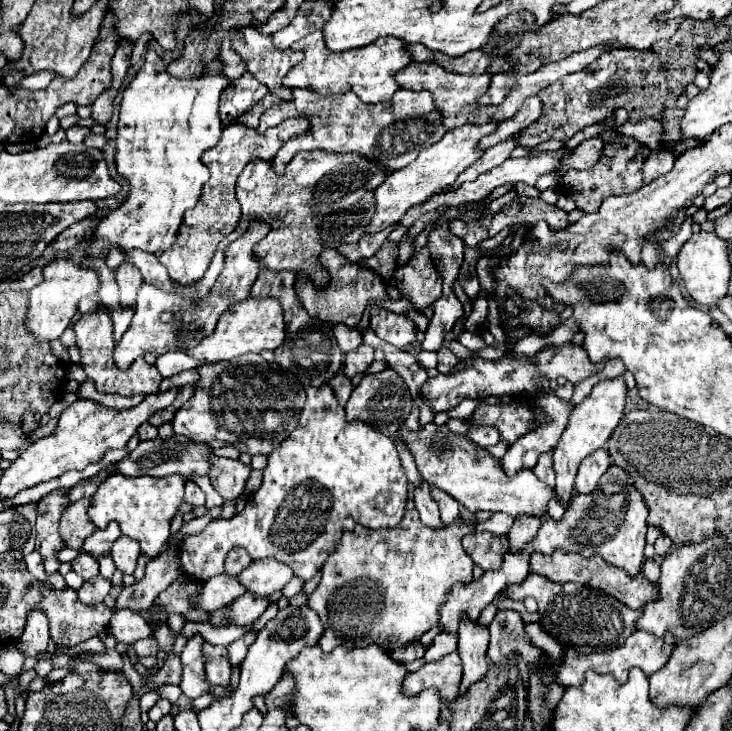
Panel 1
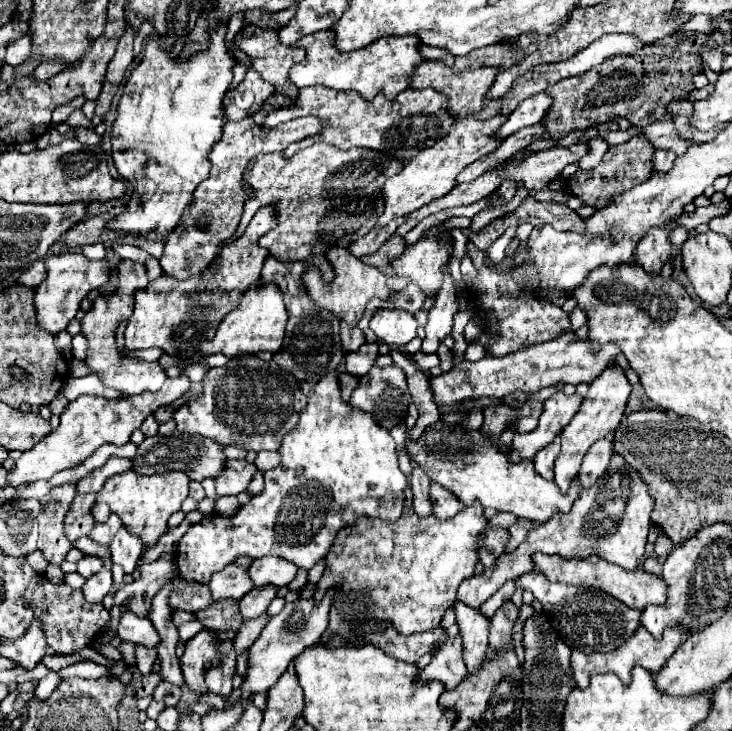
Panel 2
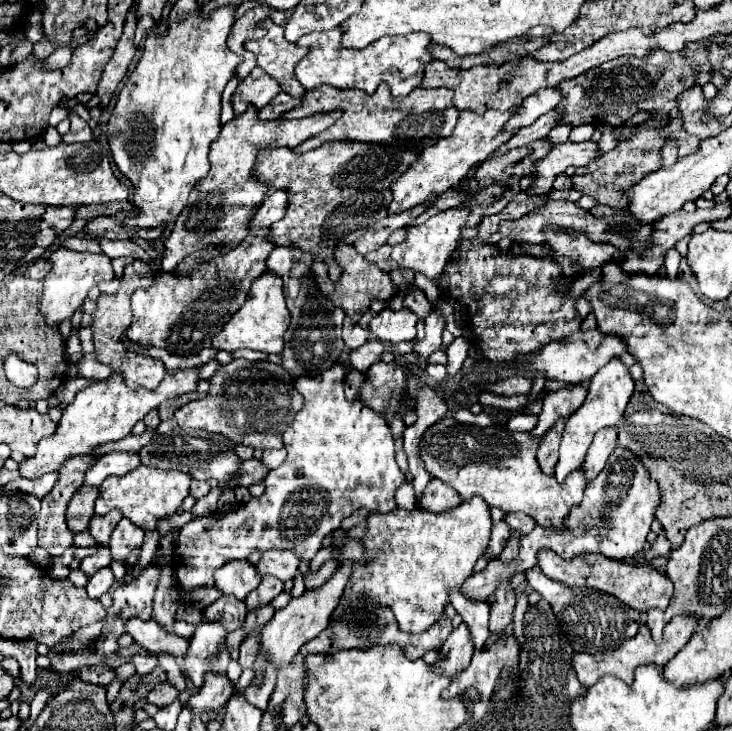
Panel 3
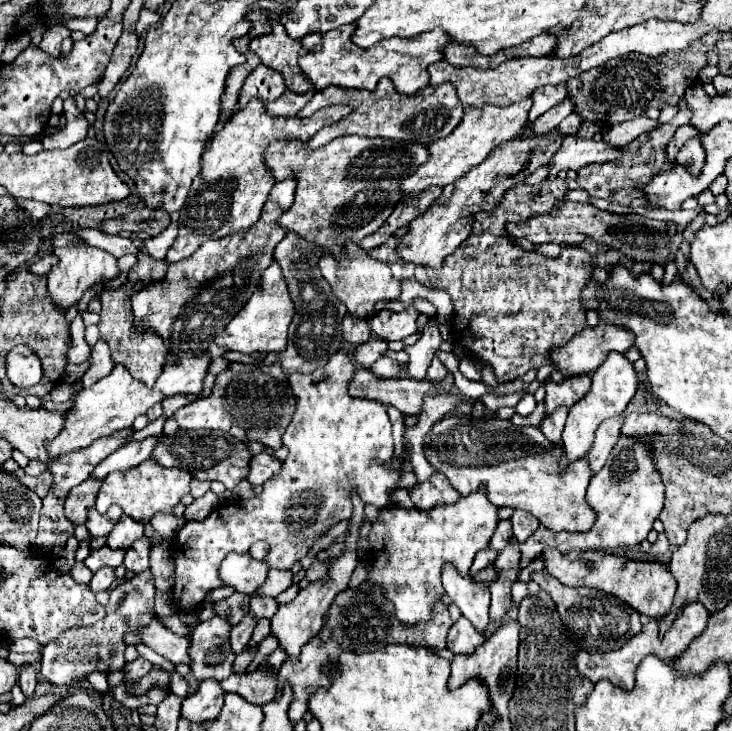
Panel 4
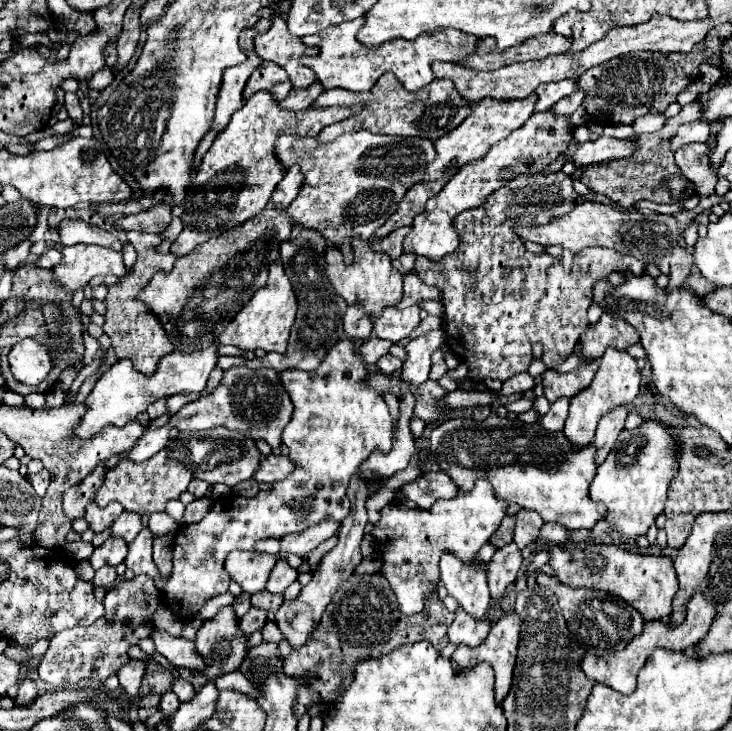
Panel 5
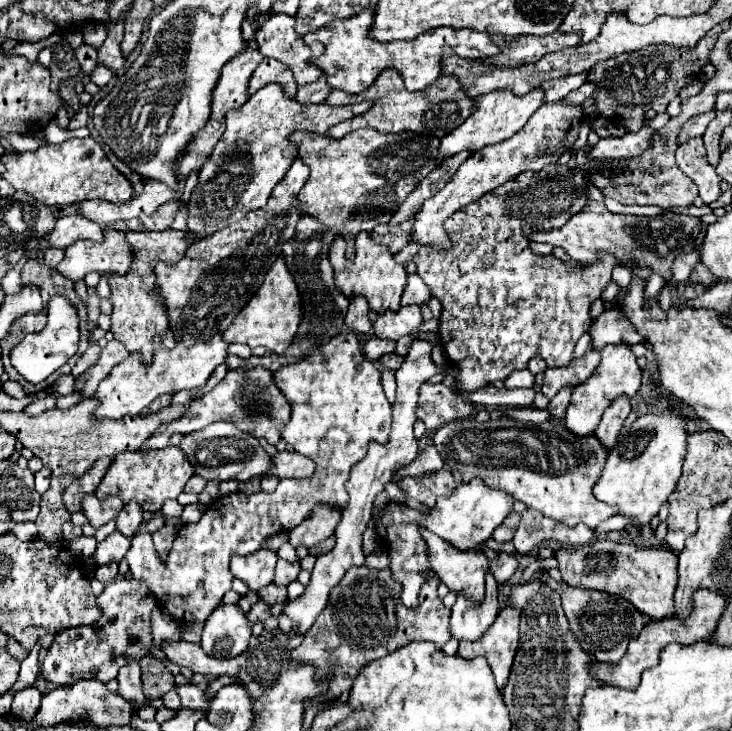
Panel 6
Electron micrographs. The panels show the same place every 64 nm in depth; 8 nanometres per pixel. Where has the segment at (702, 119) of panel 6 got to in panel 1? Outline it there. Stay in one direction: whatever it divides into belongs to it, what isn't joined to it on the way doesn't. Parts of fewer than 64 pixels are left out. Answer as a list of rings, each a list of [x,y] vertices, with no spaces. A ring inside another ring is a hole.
[[[650,152],[650,156],[646,158],[646,162],[644,162],[644,184],[646,182],[652,182],[654,178],[658,178],[658,176],[662,176],[662,174],[666,174],[666,172],[670,172],[672,170],[672,162],[674,160],[674,154],[672,152]]]

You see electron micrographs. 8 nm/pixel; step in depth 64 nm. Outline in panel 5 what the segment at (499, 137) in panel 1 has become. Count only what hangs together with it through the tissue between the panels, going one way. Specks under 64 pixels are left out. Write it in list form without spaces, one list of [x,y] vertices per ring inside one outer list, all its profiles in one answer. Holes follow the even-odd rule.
[[[568,78],[568,80],[560,80],[560,82],[548,82],[548,84],[540,84],[536,88],[538,94],[538,102],[536,102],[536,112],[542,112],[546,108],[552,108],[560,98],[570,96],[576,90],[578,80],[576,78]]]

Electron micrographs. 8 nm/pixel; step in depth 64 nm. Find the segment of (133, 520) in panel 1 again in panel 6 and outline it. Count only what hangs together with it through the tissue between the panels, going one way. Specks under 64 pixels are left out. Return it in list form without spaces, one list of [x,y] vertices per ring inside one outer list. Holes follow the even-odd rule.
[[[168,446],[150,452],[122,452],[112,460],[106,476],[96,488],[96,496],[102,500],[108,496],[118,496],[122,502],[136,500],[144,510],[158,512],[164,500],[180,496],[192,474],[194,466],[188,462],[184,450],[178,446]]]

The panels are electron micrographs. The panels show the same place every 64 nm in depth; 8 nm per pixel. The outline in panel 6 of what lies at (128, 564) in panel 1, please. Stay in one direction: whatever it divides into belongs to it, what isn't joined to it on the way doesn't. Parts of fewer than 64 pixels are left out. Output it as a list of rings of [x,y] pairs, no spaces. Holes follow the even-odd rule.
[[[130,500],[128,504],[124,504],[122,512],[118,514],[116,518],[116,524],[118,524],[118,530],[124,534],[124,536],[134,536],[136,534],[136,528],[138,524],[142,522],[142,514],[144,510],[140,508],[140,504],[136,504],[136,500]]]

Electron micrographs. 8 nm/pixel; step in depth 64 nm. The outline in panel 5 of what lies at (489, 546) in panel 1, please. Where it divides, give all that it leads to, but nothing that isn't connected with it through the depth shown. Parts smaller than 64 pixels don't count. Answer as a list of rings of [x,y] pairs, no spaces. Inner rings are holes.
[[[504,516],[500,528],[492,534],[492,540],[490,542],[494,546],[498,546],[498,548],[510,544],[512,542],[512,536],[514,536],[514,524],[516,524],[516,516]]]

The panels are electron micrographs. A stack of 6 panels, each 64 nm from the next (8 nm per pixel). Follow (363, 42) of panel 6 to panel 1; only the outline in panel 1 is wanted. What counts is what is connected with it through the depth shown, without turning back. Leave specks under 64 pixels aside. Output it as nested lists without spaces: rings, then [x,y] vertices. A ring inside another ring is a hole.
[[[316,30],[296,44],[290,46],[292,50],[302,50],[304,60],[284,76],[284,84],[288,88],[312,88],[320,94],[340,94],[340,92],[356,92],[358,98],[366,104],[370,102],[388,102],[392,100],[394,92],[400,90],[400,84],[396,82],[396,74],[404,70],[408,64],[412,64],[412,56],[408,52],[408,46],[404,40],[394,38],[394,36],[384,36],[364,48],[356,50],[346,50],[346,52],[332,52],[326,46],[324,32]]]

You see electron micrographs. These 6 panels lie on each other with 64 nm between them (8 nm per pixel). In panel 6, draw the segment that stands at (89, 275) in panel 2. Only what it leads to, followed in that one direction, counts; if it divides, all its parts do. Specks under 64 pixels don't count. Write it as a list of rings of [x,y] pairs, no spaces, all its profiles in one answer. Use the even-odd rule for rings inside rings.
[[[104,230],[102,242],[78,240],[66,248],[58,270],[72,282],[84,278],[88,272],[120,272],[124,274],[136,260],[134,248],[122,230]]]

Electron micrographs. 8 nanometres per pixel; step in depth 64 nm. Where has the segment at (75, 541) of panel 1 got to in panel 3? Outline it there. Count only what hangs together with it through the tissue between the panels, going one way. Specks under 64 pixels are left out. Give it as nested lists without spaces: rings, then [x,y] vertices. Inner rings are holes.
[[[80,486],[76,490],[76,494],[72,496],[68,510],[66,510],[66,520],[68,520],[68,528],[72,532],[82,532],[88,528],[88,522],[94,514],[94,502],[98,496],[98,488],[96,486]]]

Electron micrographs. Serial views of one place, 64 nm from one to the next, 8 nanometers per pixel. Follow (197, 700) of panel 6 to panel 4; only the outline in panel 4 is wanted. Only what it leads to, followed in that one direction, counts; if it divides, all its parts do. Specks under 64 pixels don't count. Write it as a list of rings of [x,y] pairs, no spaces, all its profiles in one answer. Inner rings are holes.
[[[174,672],[170,676],[170,692],[174,692],[180,698],[186,698],[188,696],[188,682],[178,672]]]

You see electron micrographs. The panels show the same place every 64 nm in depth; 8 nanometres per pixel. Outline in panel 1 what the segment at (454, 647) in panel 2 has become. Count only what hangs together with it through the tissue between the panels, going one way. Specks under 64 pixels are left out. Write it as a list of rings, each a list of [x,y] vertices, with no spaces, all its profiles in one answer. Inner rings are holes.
[[[454,650],[442,656],[440,660],[428,662],[420,670],[408,674],[404,680],[404,690],[408,694],[418,694],[424,688],[436,686],[442,698],[452,698],[460,692],[460,682],[462,682],[460,656],[458,650]]]

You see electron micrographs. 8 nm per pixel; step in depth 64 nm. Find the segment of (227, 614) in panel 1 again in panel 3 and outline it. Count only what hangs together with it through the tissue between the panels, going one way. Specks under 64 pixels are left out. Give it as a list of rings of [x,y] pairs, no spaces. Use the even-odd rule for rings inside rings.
[[[272,574],[264,576],[264,580],[260,582],[260,586],[246,596],[246,606],[248,606],[248,610],[252,610],[252,608],[256,608],[256,606],[260,606],[260,604],[272,602],[282,590],[284,590],[284,582],[282,582],[282,580],[278,580],[278,578],[272,576]]]

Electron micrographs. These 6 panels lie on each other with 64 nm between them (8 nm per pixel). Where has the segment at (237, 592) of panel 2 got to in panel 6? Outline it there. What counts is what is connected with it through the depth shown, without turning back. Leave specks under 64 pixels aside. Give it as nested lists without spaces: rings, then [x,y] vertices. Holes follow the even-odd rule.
[[[260,548],[252,556],[234,556],[230,570],[236,578],[244,580],[250,590],[260,590],[274,580],[274,568],[278,562],[278,554],[268,548]]]

